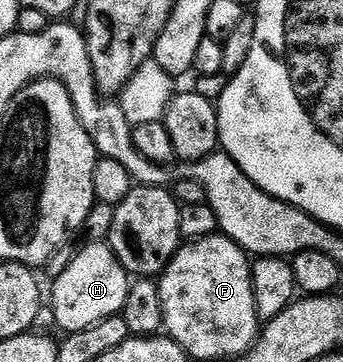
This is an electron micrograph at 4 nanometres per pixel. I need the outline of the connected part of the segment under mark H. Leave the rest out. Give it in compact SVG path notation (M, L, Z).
M92 243L85 249L75 250L71 263L52 282L52 317L56 325L64 329L65 334L77 333L97 325L102 319L123 314L126 295L130 284L130 275L122 267L122 263L114 255L107 243Z

